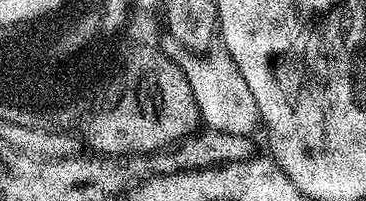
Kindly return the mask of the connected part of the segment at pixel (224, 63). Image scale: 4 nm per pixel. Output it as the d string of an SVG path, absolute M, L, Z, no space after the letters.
M184 48L176 52L178 54L175 54L175 61L191 84L191 92L197 101L202 123L210 131L219 134L256 135L257 126L259 130L262 125L261 113L255 104L255 96L251 96L251 88L247 88L247 80L243 80L232 56L228 52L190 54Z

